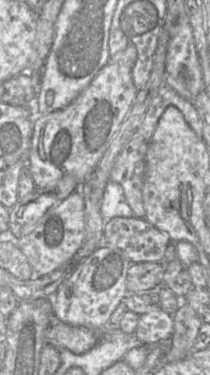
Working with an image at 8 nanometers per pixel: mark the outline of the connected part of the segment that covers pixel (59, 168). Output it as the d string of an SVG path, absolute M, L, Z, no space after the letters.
M130 44L109 62L69 105L46 115L34 115L31 149L26 164L34 184L43 188L66 175L73 176L78 188L92 174L110 146L136 97L132 69L137 49Z

